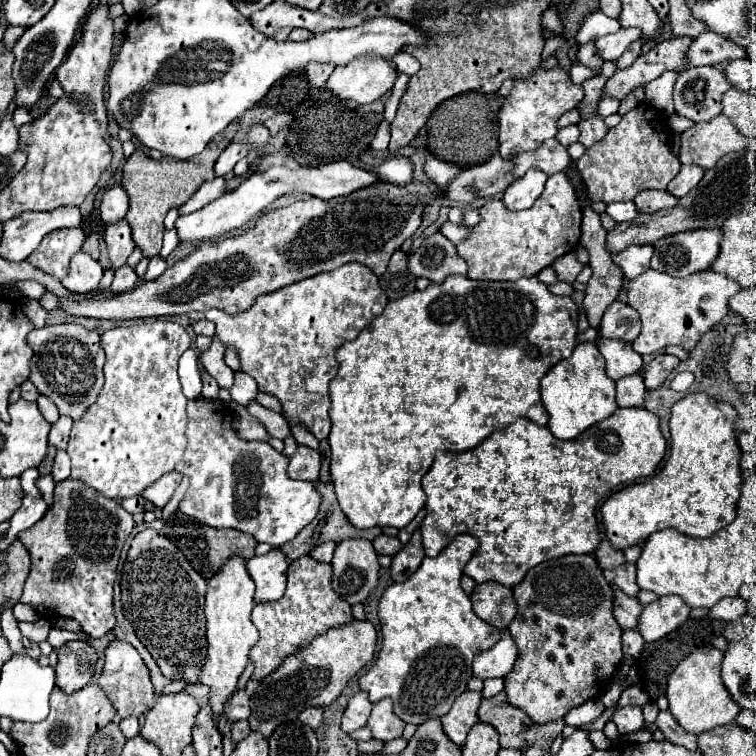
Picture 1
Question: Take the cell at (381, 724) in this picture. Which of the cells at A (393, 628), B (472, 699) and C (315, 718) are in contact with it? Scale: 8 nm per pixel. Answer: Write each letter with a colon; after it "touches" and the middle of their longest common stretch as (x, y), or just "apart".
A: touches (392, 708)
B: apart
C: apart

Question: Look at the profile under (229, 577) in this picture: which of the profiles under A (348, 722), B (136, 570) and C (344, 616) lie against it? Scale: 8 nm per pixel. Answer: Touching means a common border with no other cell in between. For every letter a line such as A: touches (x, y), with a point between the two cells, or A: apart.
A: apart
B: touches (205, 633)
C: touches (256, 629)

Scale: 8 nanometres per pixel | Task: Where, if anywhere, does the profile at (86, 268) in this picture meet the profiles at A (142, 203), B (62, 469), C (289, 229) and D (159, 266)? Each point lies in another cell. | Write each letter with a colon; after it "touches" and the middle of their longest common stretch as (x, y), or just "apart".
A: apart
B: apart
C: touches (79, 293)
D: apart

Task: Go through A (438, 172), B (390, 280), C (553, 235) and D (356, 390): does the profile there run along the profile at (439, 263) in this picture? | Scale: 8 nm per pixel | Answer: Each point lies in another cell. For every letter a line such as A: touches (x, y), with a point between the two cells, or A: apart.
A: apart
B: touches (409, 269)
C: touches (462, 259)
D: touches (447, 277)

